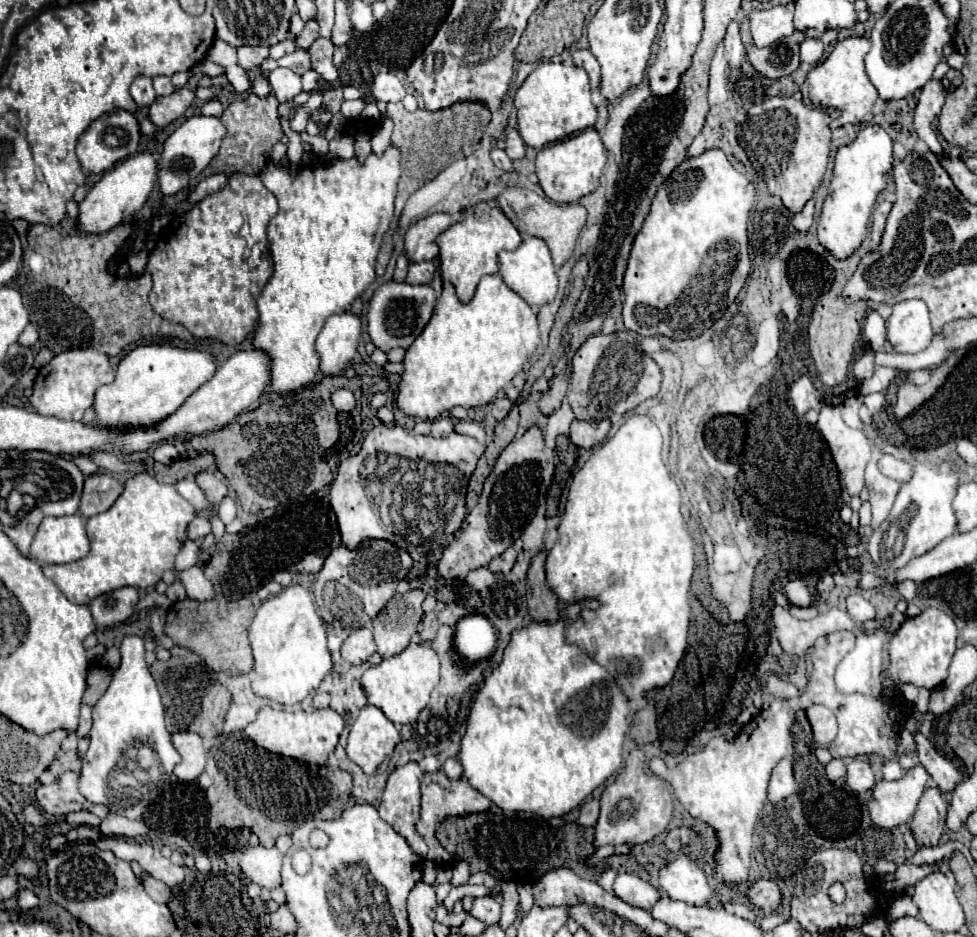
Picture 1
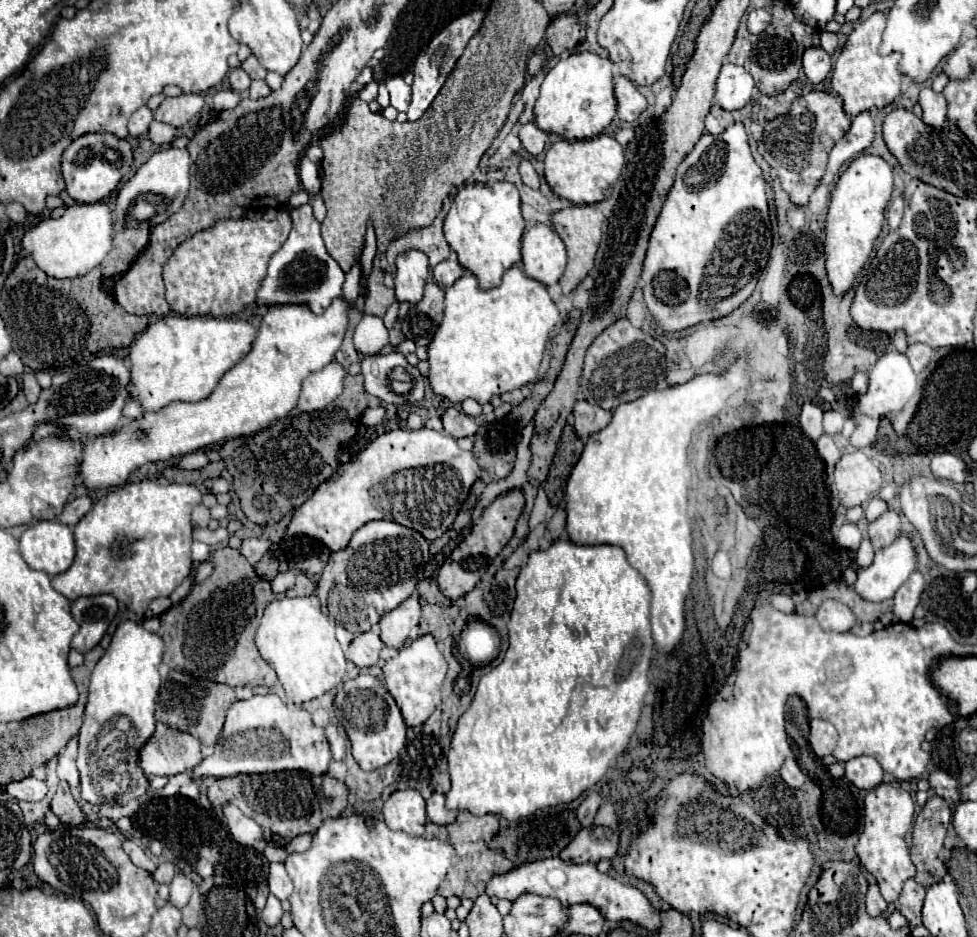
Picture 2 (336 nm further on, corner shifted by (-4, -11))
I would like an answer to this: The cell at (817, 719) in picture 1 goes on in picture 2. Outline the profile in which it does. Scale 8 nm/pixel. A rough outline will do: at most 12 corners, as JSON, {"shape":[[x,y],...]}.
{"shape":[[812,719],[808,741],[818,757],[826,757],[838,741],[836,727]]}

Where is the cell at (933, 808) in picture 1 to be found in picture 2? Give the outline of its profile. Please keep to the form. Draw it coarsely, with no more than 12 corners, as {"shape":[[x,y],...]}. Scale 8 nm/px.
{"shape":[[932,795],[914,823],[916,883],[930,887],[946,875],[942,843],[952,819]]}

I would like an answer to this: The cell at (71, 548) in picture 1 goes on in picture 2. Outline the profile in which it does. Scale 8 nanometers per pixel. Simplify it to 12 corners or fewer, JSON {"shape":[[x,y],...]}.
{"shape":[[36,521],[20,537],[30,569],[64,573],[76,555],[72,529]]}

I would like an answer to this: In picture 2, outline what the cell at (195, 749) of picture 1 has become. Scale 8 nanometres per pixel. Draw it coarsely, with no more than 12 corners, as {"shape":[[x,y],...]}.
{"shape":[[164,723],[138,751],[146,775],[192,771],[200,741]]}

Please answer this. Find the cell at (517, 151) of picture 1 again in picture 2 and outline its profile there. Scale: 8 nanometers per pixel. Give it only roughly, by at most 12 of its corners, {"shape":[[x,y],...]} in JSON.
{"shape":[[536,123],[520,127],[520,139],[530,155],[540,155],[548,133]]}

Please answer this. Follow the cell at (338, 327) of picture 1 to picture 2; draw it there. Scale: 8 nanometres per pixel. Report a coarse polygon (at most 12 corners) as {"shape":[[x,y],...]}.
{"shape":[[332,361],[302,383],[296,409],[318,411],[344,385],[346,369]]}

